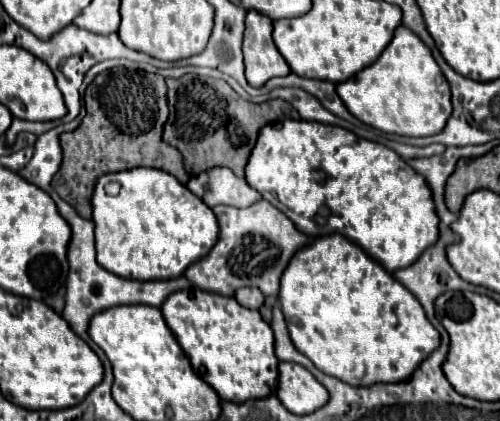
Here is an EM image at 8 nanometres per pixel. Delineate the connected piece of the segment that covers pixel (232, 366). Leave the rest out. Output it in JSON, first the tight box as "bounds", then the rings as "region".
{"bounds":[162,287,278,403],"region":[[[188,287],[168,295],[162,315],[190,357],[192,369],[220,399],[244,403],[246,399],[262,399],[276,389],[278,359],[274,355],[274,335],[256,309],[242,307],[234,297]]]}

